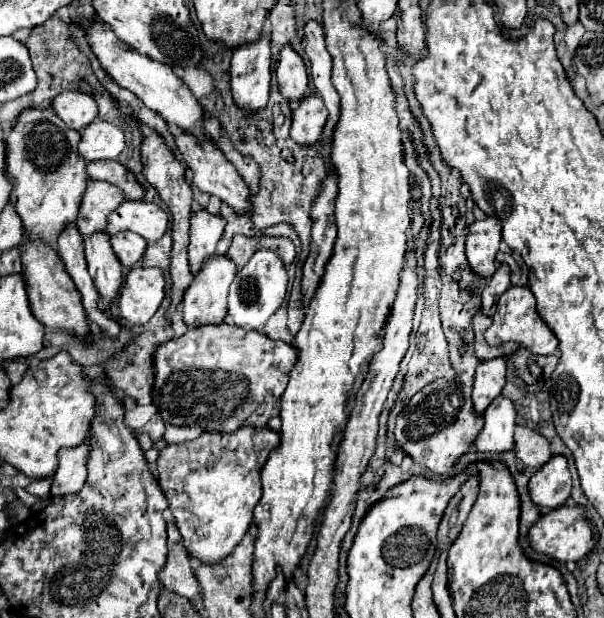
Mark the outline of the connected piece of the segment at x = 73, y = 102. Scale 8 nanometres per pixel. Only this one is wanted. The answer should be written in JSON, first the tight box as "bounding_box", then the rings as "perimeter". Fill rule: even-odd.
{"bounding_box":[52,91,98,131],"perimeter":[[[64,91],[54,101],[52,107],[56,115],[76,131],[82,131],[84,125],[90,125],[98,117],[98,107],[92,95],[80,91]]]}

